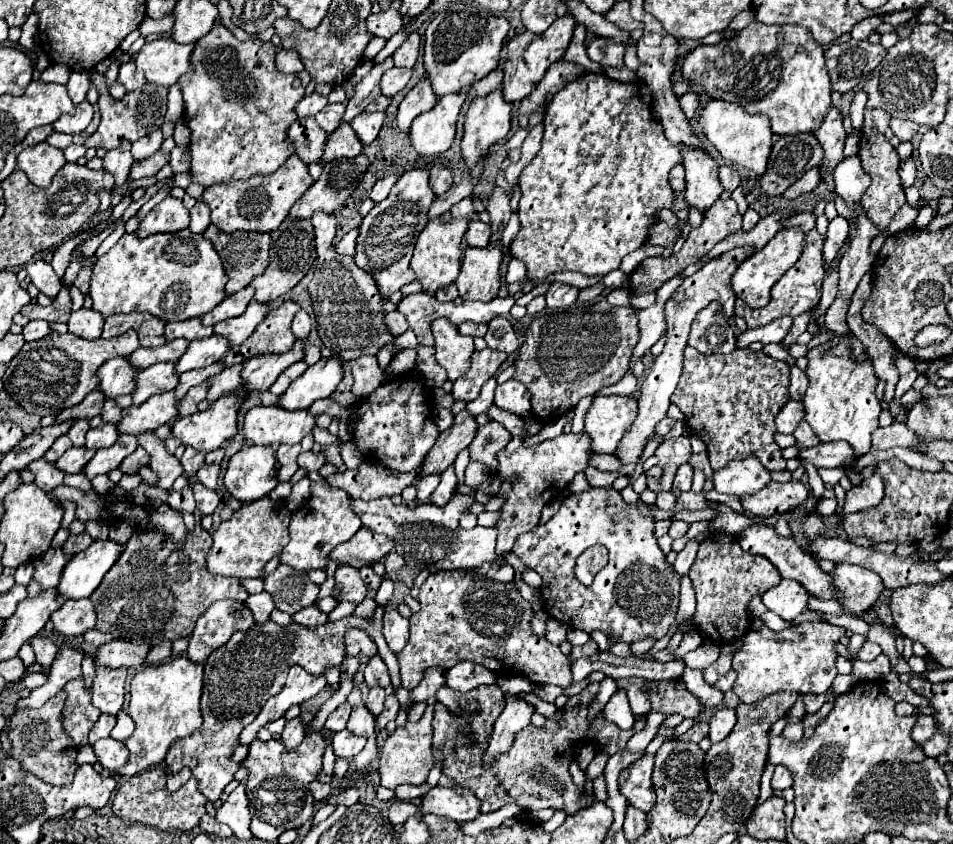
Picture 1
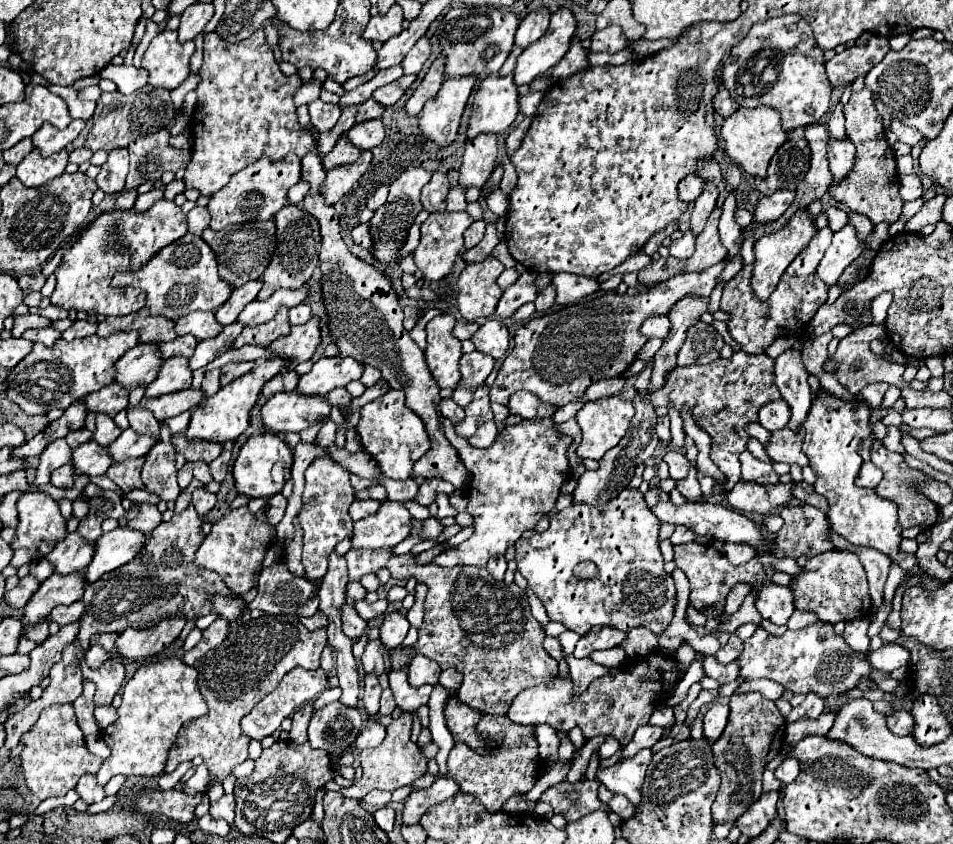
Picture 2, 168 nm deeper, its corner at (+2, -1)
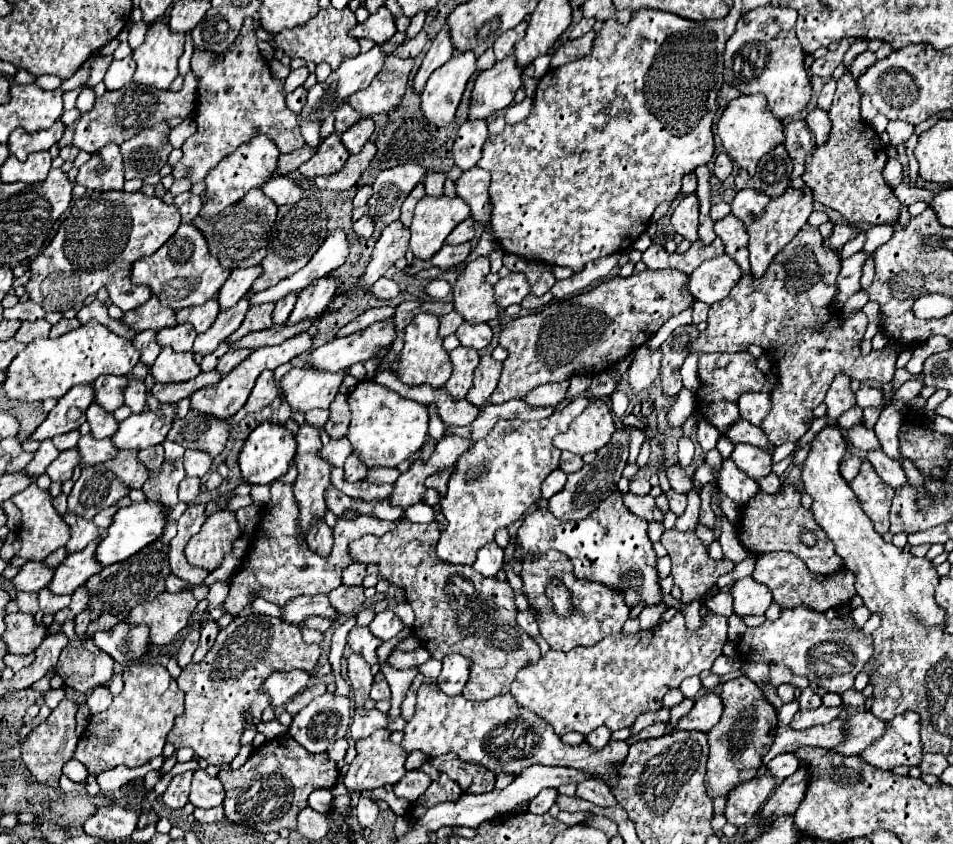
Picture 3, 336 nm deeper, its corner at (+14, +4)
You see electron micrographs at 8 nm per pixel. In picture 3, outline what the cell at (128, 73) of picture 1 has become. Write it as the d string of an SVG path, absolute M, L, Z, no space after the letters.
M132 56L122 58L122 60L112 60L106 70L106 76L104 76L106 90L120 90L124 84L128 84L132 80L134 70L136 70L136 64L134 64Z

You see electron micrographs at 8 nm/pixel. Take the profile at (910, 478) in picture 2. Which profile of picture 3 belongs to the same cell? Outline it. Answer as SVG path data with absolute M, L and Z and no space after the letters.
M862 460L862 468L858 476L850 482L850 488L854 490L858 502L862 504L862 510L870 516L876 532L886 534L888 532L888 510L890 510L894 490L880 480L872 464L866 460Z

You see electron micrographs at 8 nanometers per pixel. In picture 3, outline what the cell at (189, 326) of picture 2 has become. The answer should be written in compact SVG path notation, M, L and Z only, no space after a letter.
M214 296L214 298L210 298L210 300L208 300L206 304L202 304L202 306L182 308L176 318L178 318L178 324L186 324L186 322L188 322L188 324L194 326L196 332L206 332L206 330L214 324L218 312L220 312L220 304L218 304L218 300L216 300L216 296Z

